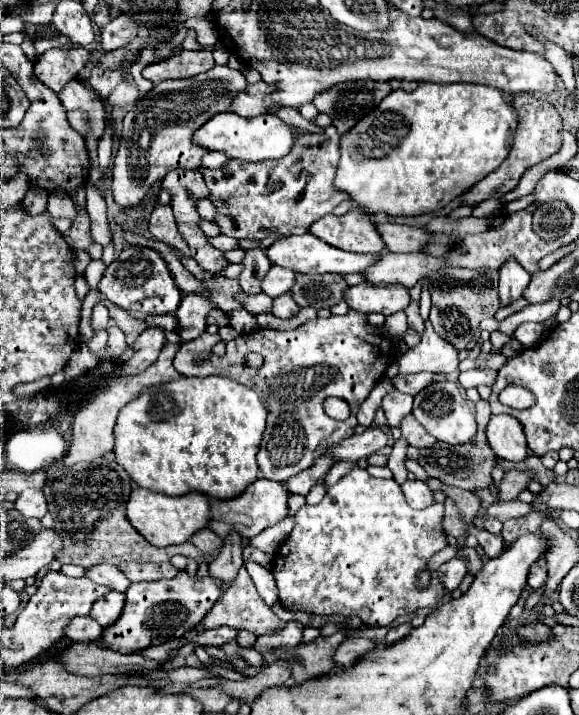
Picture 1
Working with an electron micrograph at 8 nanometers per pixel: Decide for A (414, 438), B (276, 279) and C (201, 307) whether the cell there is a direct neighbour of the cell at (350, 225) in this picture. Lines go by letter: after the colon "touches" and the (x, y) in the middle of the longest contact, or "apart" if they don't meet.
A: apart
B: apart
C: apart

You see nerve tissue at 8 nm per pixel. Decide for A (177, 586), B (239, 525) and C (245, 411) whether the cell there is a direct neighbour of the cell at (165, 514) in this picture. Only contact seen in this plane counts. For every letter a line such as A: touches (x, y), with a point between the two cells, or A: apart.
A: apart
B: touches (209, 512)
C: touches (172, 495)

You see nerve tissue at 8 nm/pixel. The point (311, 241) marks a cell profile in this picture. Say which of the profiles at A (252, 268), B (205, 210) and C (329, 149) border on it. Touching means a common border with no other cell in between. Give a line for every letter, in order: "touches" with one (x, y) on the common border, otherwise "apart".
A: touches (266, 257)
B: apart
C: touches (296, 234)

